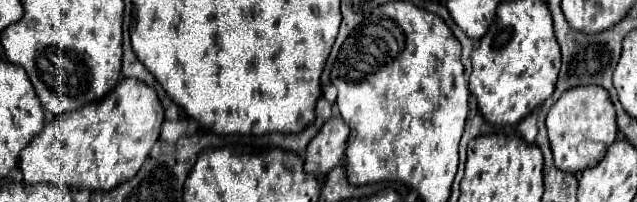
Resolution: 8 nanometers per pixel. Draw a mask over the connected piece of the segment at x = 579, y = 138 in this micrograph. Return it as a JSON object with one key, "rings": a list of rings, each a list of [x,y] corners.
{"rings":[[[579,85],[565,91],[547,115],[547,133],[557,169],[579,173],[597,165],[617,137],[615,107],[609,93],[597,85]]]}

